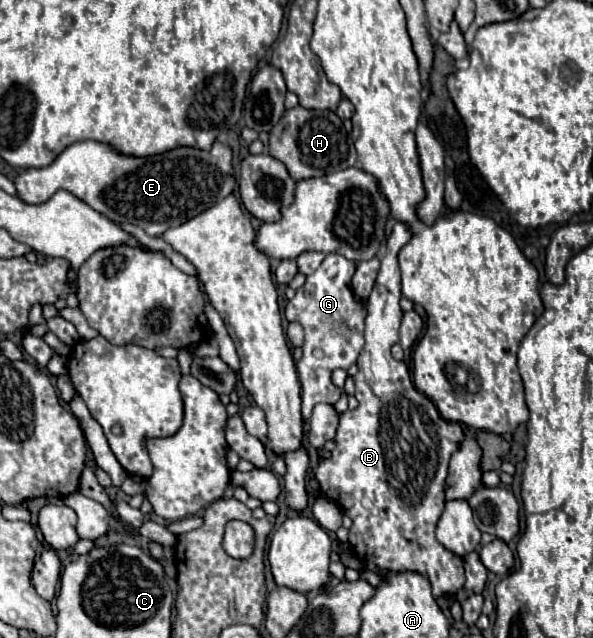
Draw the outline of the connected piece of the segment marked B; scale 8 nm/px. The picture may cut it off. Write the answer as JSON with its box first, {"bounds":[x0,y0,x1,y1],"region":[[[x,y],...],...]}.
{"bounds":[314,222,464,598],"region":[[[402,222],[394,224],[394,230],[384,246],[382,266],[374,284],[374,290],[368,298],[368,316],[366,316],[366,344],[364,350],[370,352],[370,368],[372,378],[366,378],[364,372],[354,376],[356,384],[356,400],[360,402],[356,410],[348,410],[340,414],[338,432],[336,432],[336,448],[330,452],[326,460],[320,460],[314,474],[318,474],[318,484],[322,494],[336,502],[344,514],[352,518],[352,528],[348,536],[348,546],[360,558],[376,564],[386,570],[422,570],[432,582],[432,592],[436,598],[444,594],[456,594],[464,586],[464,562],[462,558],[450,554],[434,536],[436,522],[444,510],[444,482],[448,474],[448,460],[452,452],[458,450],[464,440],[464,426],[456,422],[446,422],[438,412],[434,402],[420,394],[412,380],[404,362],[398,362],[390,356],[390,348],[398,342],[398,328],[402,320],[400,310],[400,278],[398,278],[398,250],[410,240],[406,234],[406,226]]]}

